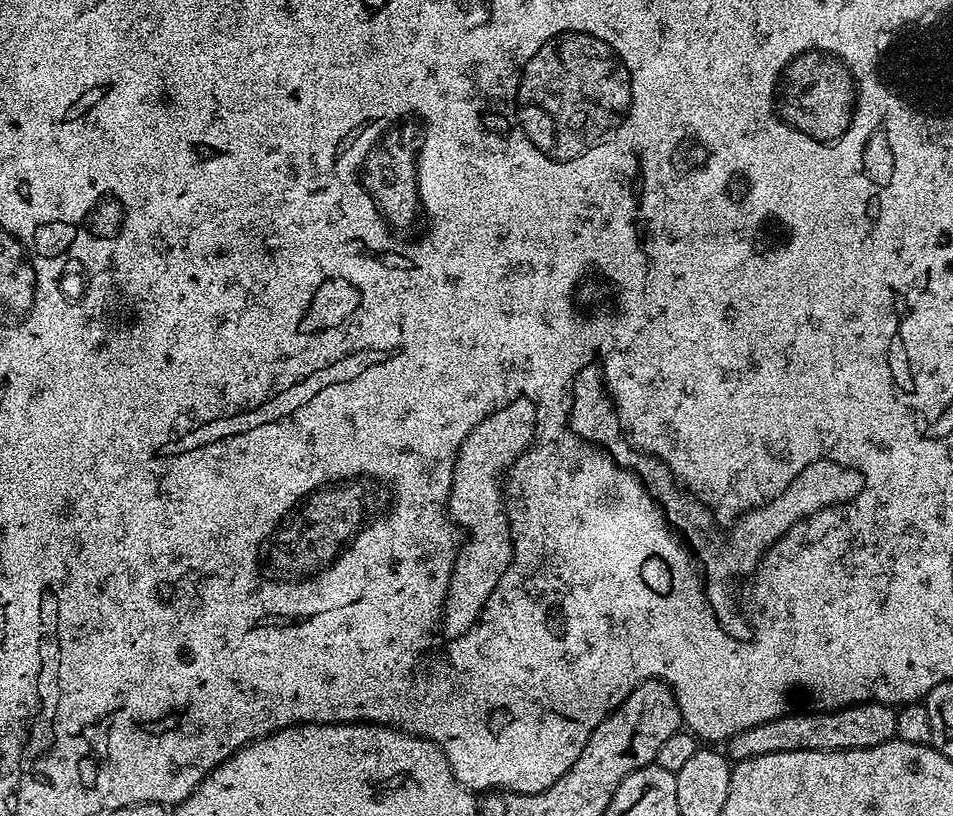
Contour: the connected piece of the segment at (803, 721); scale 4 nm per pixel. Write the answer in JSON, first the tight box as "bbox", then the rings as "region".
{"bbox":[726,704,896,762],"region":[[[849,704],[846,708],[811,711],[800,712],[797,716],[785,714],[777,720],[762,722],[750,730],[731,736],[726,742],[726,755],[729,761],[739,762],[775,752],[839,752],[842,748],[869,748],[896,739],[896,708],[890,704]]]}

